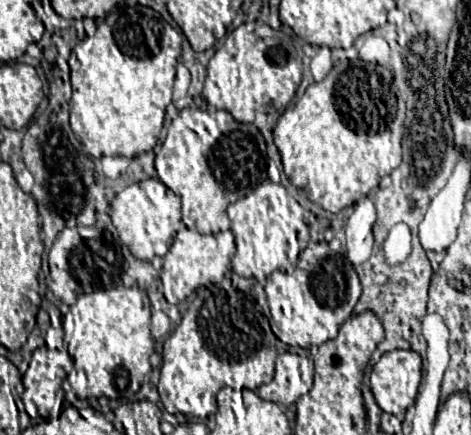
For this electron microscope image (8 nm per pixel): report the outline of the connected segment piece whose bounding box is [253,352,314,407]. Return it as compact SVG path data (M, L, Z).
M285 352L276 355L274 379L253 392L266 401L288 407L312 388L313 376L314 364L311 359Z

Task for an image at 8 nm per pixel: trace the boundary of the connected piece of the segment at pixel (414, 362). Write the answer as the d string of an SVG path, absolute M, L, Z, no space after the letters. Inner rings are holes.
M394 349L380 357L380 361L372 367L370 373L370 389L376 397L376 403L382 411L396 415L398 419L404 419L406 409L414 403L418 385L422 379L422 357L412 349Z

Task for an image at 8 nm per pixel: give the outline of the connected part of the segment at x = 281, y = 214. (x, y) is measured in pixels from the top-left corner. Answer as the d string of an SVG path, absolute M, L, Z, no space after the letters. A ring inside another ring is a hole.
M268 179L260 187L256 187L250 195L246 195L244 199L228 203L228 217L232 221L232 231L221 231L217 234L198 231L200 235L212 235L218 241L220 251L228 259L232 259L232 268L230 261L231 270L226 271L224 279L220 283L211 284L226 287L228 281L232 283L232 271L242 277L254 277L258 281L270 277L270 273L276 269L280 269L284 273L292 273L294 263L298 259L292 243L299 243L301 250L304 250L310 240L308 225L304 221L300 205L297 197L296 199L291 198L287 193L284 185L276 185Z

